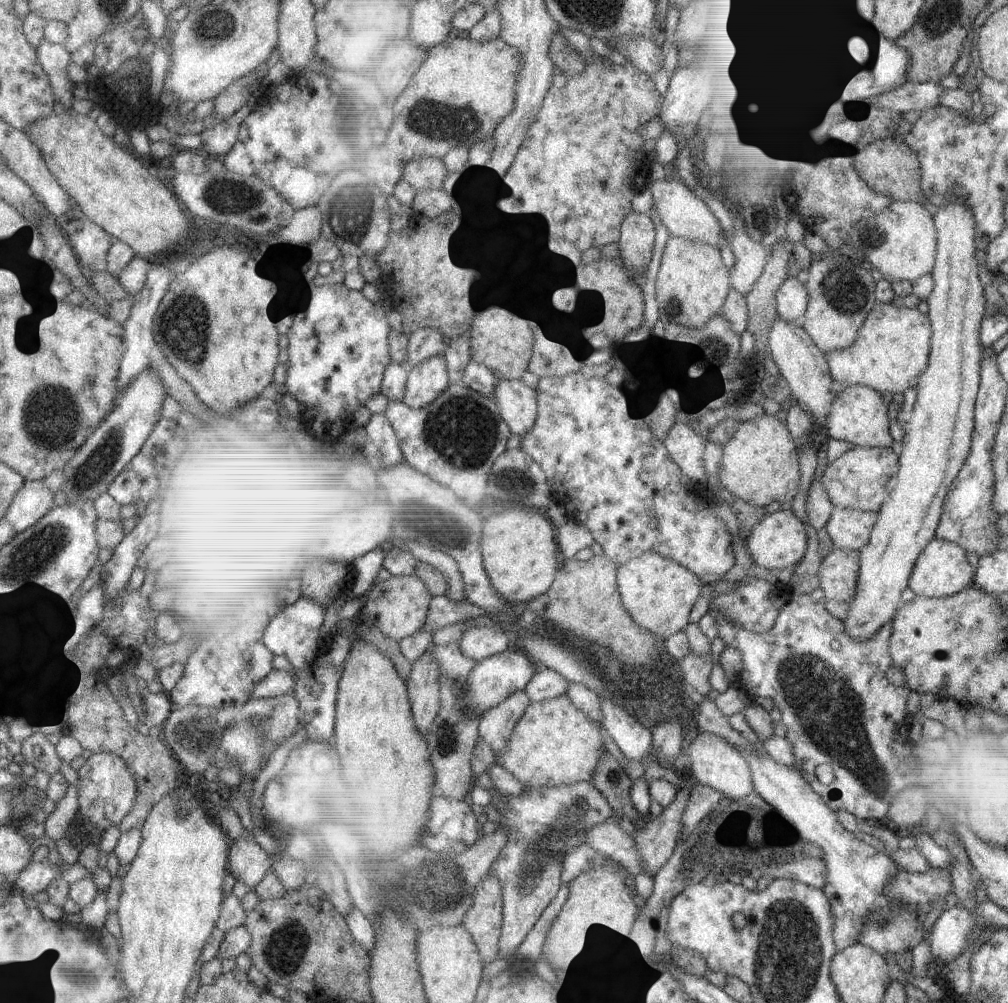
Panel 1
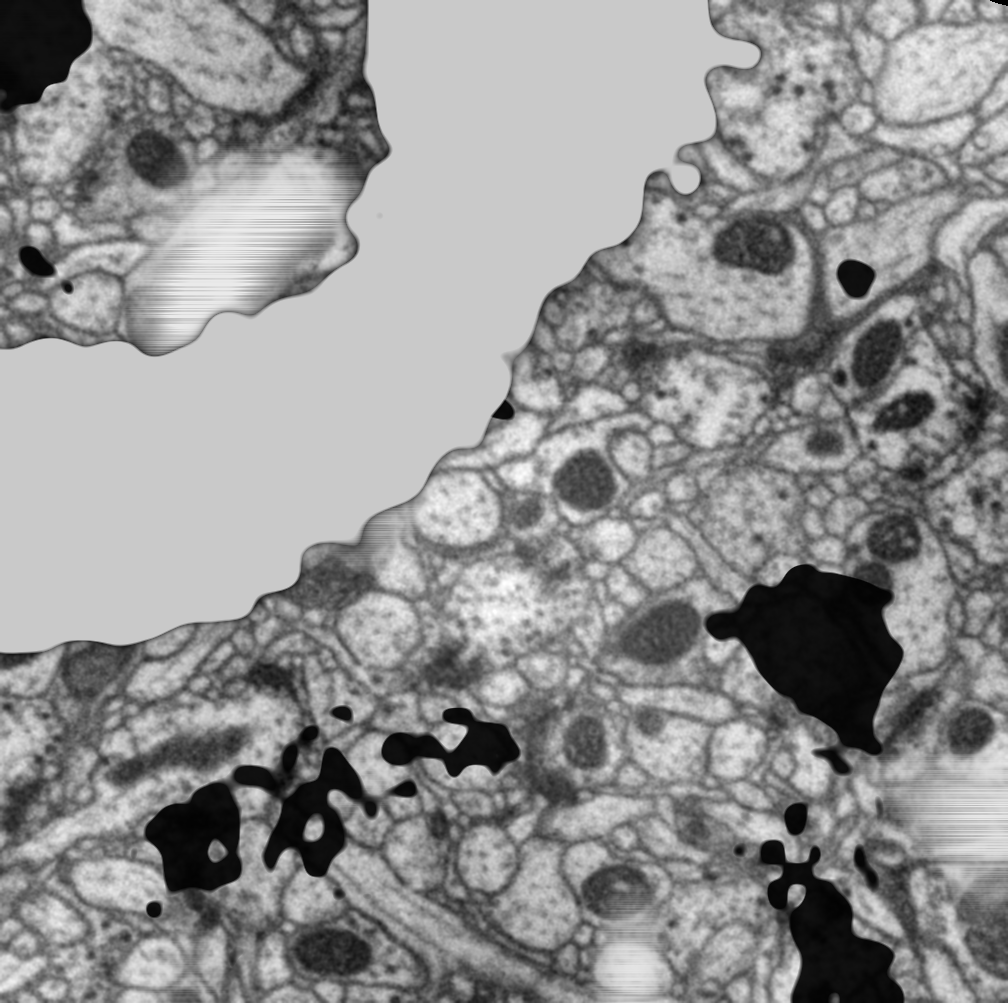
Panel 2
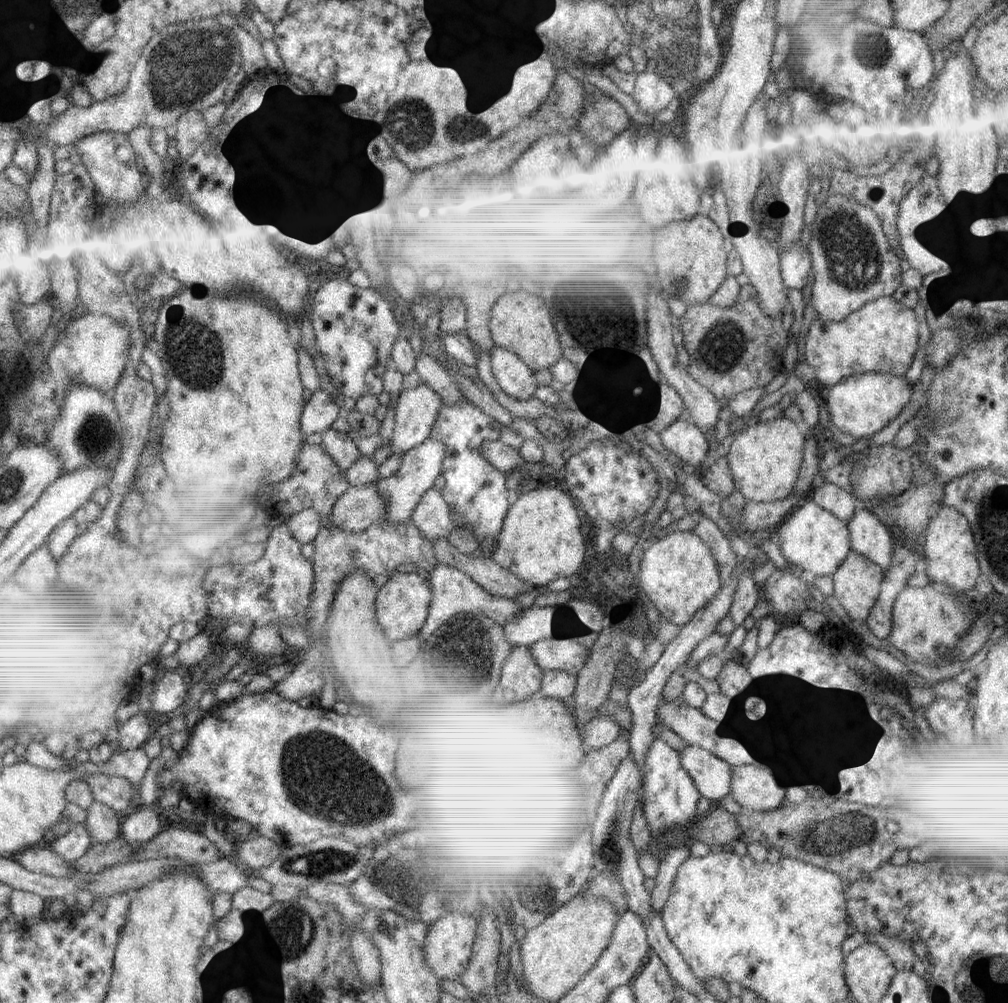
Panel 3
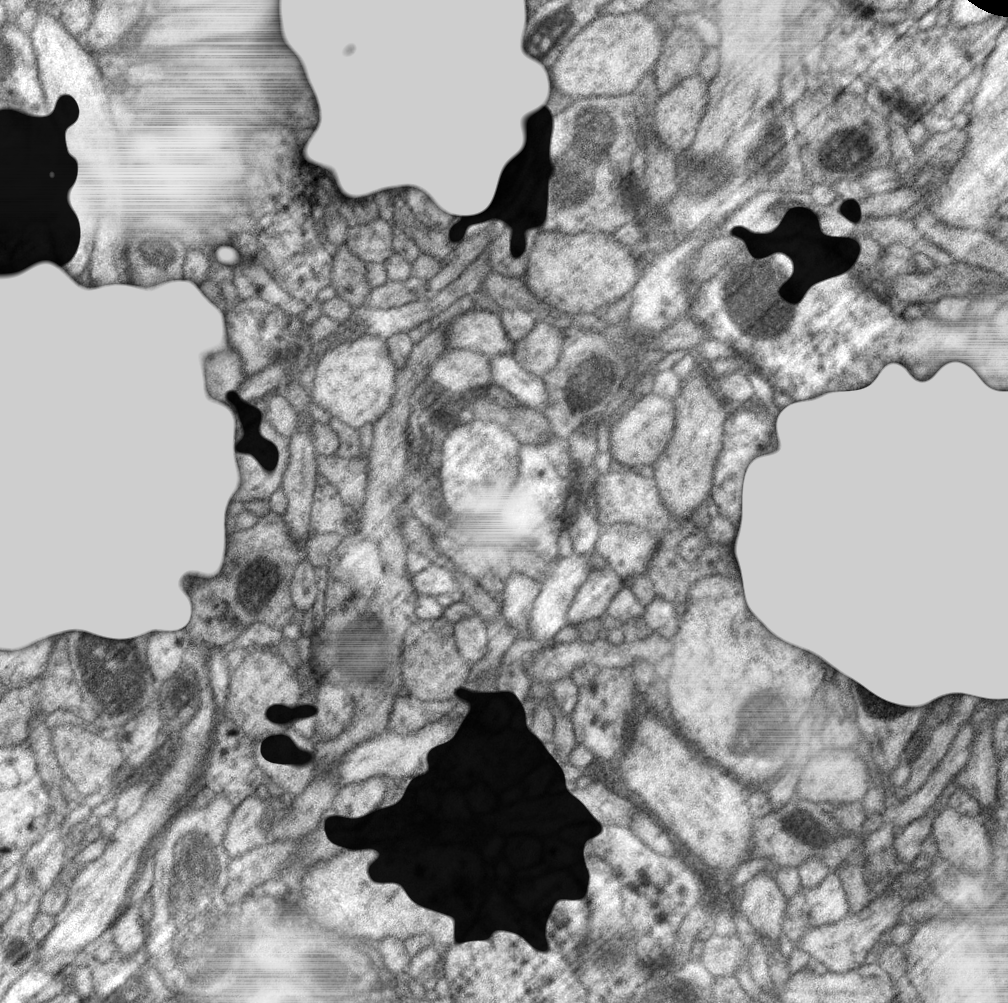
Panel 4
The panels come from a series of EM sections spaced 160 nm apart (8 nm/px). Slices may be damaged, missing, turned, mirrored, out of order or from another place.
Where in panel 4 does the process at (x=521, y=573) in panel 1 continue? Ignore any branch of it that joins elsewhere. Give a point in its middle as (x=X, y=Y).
(x=479, y=467)

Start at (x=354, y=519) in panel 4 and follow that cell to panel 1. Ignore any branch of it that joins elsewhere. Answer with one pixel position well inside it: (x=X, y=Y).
(x=685, y=447)

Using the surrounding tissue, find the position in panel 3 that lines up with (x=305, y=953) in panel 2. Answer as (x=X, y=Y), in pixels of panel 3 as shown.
(x=1005, y=552)

